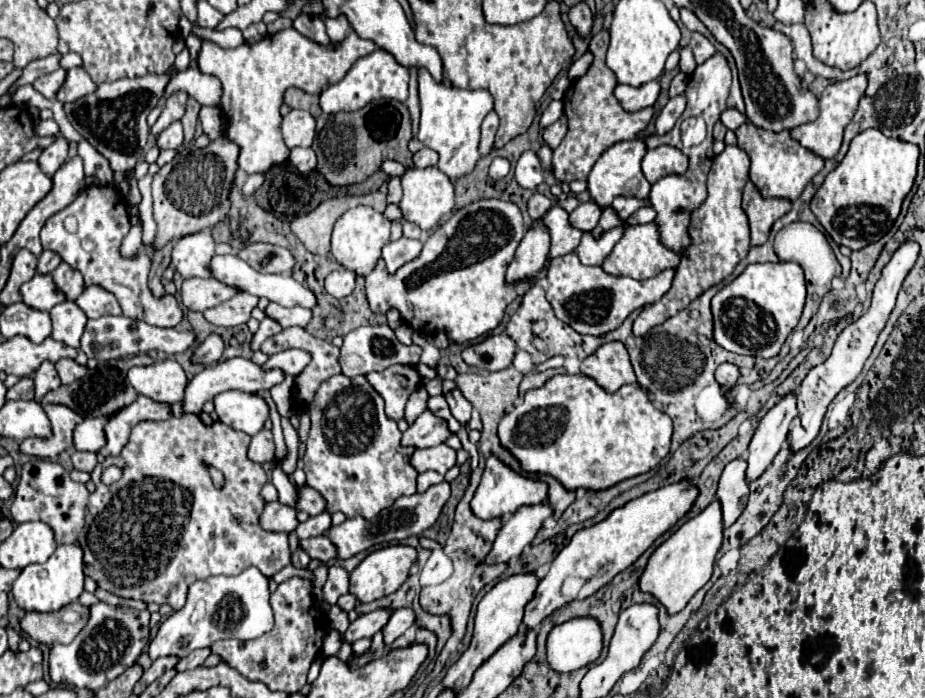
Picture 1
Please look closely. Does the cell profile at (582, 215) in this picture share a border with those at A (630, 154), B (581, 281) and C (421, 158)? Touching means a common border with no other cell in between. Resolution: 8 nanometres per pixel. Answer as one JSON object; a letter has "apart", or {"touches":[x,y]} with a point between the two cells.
{"A":{"touches":[596,204]},"B":"apart","C":"apart"}

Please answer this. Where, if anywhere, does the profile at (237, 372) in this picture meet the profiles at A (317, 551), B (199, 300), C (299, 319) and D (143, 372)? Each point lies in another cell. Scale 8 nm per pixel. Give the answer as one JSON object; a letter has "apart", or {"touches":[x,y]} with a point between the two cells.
{"A":"apart","B":"apart","C":"apart","D":{"touches":[183,391]}}

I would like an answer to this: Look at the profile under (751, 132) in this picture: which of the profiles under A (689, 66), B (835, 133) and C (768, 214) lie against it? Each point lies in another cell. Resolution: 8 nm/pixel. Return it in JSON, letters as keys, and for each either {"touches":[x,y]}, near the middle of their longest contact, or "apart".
{"A":"apart","B":{"touches":[805,147]},"C":{"touches":[767,197]}}

